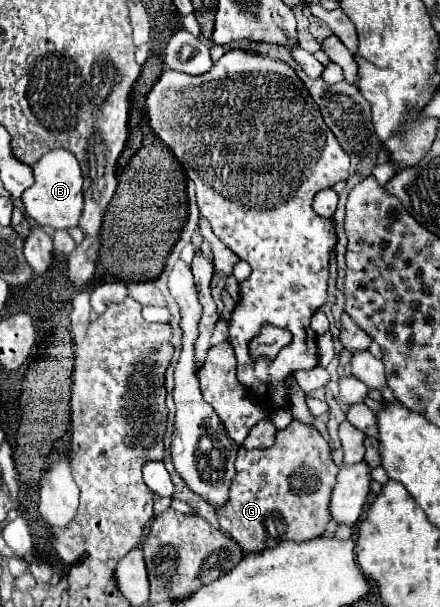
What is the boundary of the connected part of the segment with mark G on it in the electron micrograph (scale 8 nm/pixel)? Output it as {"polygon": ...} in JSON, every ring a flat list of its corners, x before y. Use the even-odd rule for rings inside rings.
{"polygon":[[292,420,284,430,278,430,274,446,266,450,238,450,236,476,230,484,230,502,226,502,222,510,216,510,218,524,246,552,262,552,264,548,278,546,282,538,294,542,318,538,330,522,330,494,334,490,336,476,338,466,330,456,328,442,320,436,316,428]]}

